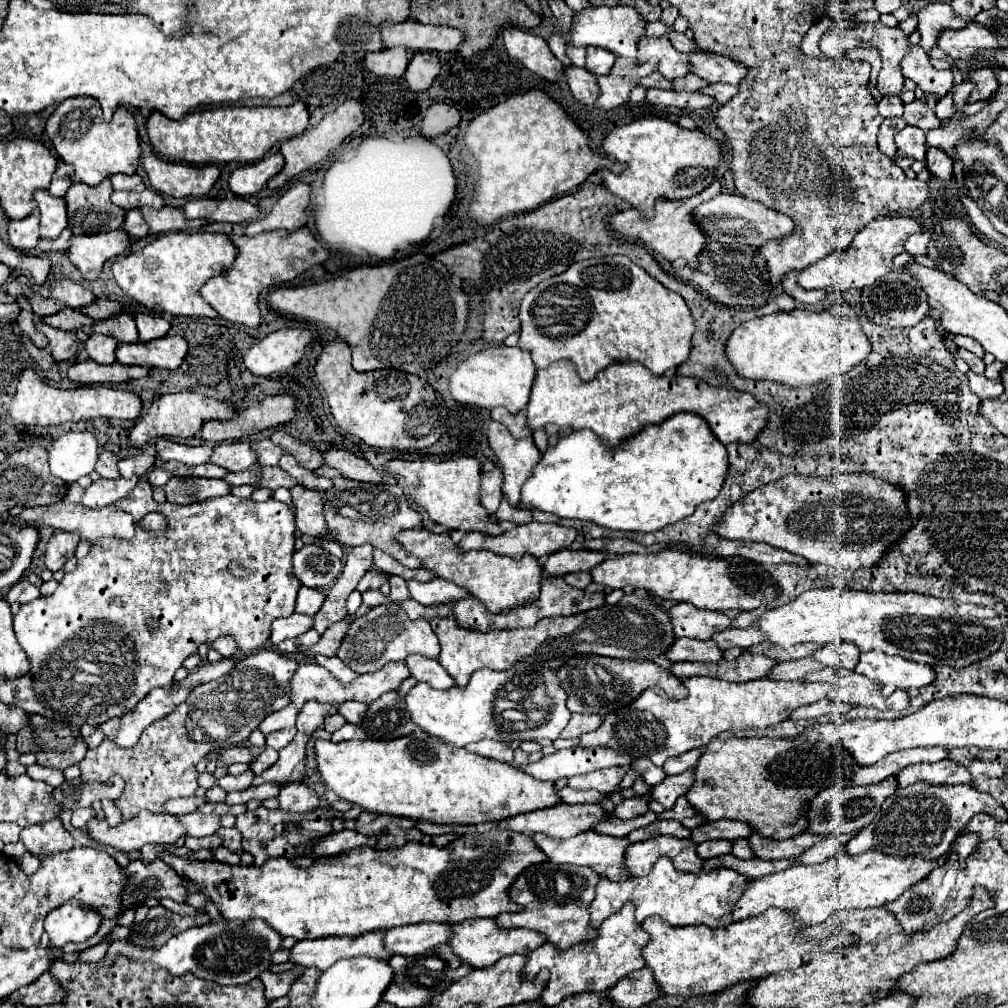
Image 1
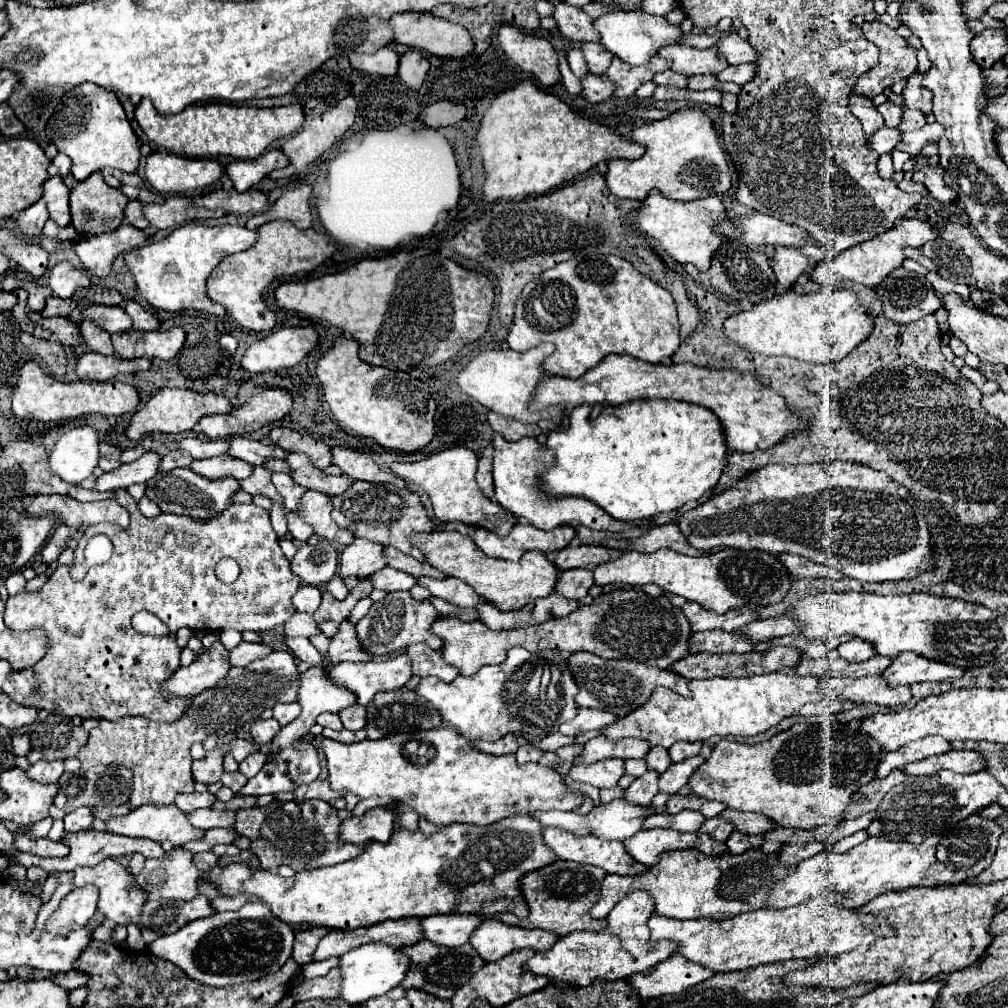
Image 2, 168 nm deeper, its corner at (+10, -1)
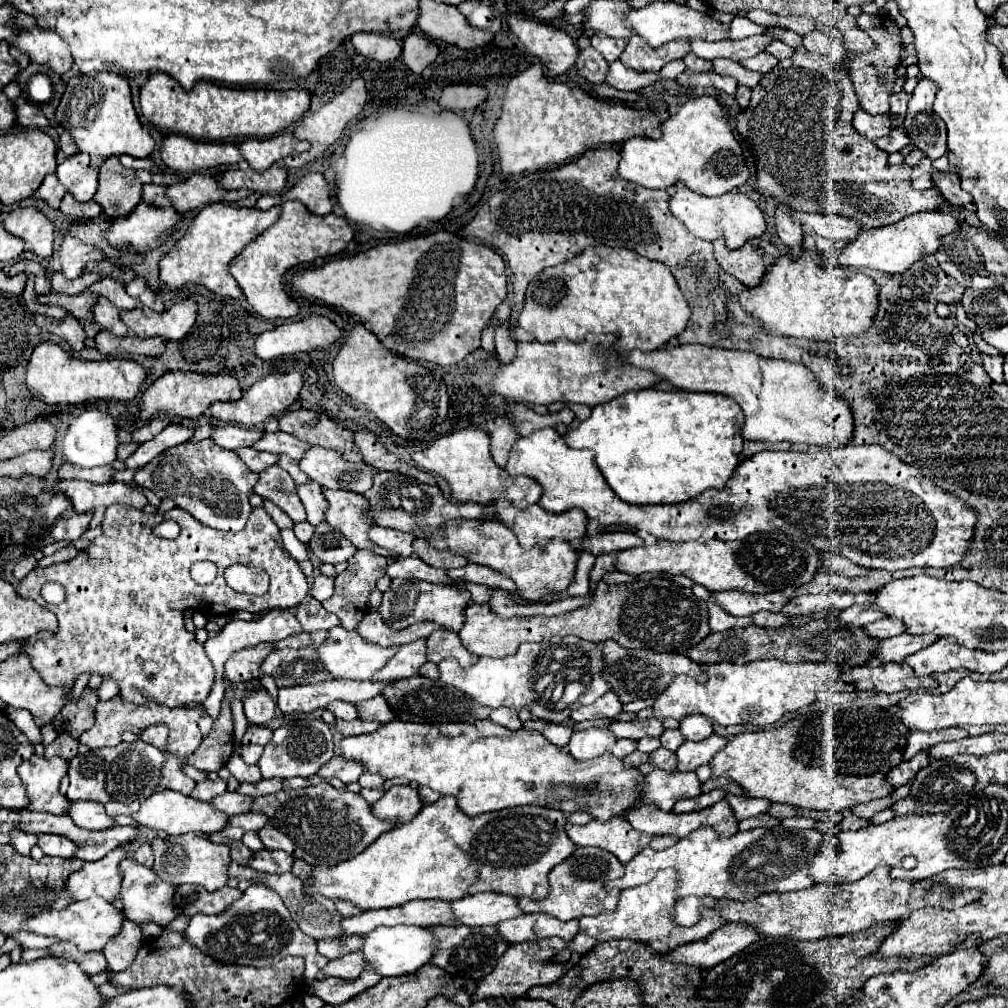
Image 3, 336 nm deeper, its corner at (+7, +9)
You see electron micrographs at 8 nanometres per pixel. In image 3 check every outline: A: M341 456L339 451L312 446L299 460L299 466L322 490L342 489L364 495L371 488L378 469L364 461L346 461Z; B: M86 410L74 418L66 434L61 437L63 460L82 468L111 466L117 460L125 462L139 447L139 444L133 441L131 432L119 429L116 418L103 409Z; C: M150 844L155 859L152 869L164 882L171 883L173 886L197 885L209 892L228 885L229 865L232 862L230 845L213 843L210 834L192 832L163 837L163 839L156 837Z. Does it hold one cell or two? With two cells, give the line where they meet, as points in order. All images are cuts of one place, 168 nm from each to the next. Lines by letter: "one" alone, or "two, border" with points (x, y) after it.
A: one
B: two, border (119, 429), (117, 431), (118, 445), (116, 453), (118, 459)
C: one

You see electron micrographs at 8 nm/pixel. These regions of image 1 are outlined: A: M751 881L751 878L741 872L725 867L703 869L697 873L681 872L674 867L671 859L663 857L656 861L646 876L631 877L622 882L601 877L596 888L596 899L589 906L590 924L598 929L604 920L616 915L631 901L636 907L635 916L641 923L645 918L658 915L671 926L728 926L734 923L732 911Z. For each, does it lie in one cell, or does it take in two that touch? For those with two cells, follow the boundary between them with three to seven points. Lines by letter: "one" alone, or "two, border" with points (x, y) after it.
A: one

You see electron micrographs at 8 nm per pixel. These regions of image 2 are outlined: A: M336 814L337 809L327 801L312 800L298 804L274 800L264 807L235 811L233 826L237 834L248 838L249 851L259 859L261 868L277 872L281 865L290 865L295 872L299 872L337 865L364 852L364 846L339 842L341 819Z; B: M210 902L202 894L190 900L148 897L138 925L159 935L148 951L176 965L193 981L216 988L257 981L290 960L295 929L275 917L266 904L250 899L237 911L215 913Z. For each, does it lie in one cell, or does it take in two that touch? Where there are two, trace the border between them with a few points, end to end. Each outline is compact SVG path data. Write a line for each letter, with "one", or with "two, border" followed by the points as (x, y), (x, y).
A: one
B: two, border (215, 913), (201, 919), (192, 920), (184, 924), (176, 932), (159, 936)

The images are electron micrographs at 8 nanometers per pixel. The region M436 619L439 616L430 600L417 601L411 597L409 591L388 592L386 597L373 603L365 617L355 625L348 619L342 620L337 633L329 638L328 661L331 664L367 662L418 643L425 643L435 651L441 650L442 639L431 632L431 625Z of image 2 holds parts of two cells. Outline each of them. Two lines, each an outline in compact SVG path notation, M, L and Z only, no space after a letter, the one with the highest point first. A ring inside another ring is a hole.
M394 591L373 603L365 617L355 624L355 631L360 648L369 653L372 659L388 656L418 643L425 643L438 651L441 650L443 641L431 632L431 625L436 619L439 619L439 616L430 600L417 601L411 597L409 591Z
M343 619L337 633L329 638L328 661L331 664L340 662L367 662L372 660L371 655L360 648L355 625Z

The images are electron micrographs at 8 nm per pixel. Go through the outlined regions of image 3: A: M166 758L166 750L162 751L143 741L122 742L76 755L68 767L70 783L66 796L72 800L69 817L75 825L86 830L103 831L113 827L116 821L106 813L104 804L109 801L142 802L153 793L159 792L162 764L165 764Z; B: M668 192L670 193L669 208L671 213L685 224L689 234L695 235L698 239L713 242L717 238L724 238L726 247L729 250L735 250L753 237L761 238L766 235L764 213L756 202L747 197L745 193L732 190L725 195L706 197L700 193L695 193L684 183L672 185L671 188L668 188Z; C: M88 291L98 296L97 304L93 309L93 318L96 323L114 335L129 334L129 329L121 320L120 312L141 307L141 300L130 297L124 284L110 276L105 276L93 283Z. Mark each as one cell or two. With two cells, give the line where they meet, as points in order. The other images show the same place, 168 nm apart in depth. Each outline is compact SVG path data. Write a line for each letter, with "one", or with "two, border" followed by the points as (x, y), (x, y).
A: two, border (72, 802), (76, 800), (95, 800), (103, 804)
B: one
C: two, border (98, 296), (104, 296), (120, 311)

